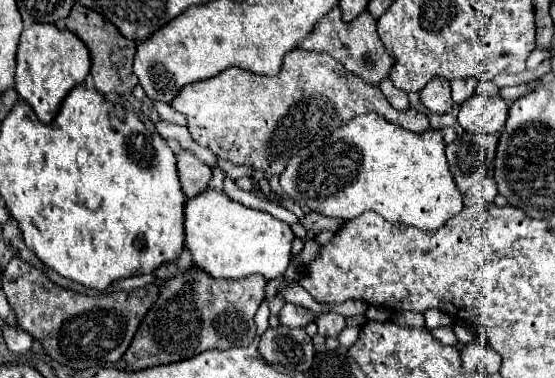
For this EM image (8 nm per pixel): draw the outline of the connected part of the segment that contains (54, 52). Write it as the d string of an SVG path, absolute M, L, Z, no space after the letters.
M34 24L20 36L16 64L16 92L34 108L38 120L48 124L58 114L64 96L88 76L90 54L72 32L62 32L54 24Z

